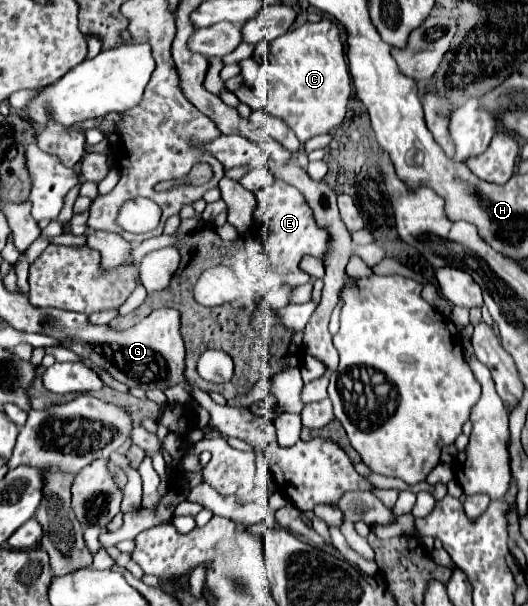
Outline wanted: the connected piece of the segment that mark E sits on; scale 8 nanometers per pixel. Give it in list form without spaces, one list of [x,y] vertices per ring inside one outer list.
[[[276,180],[274,186],[258,190],[256,200],[258,200],[258,206],[256,206],[254,218],[256,218],[256,222],[266,226],[264,242],[266,242],[272,270],[280,276],[280,280],[284,284],[306,284],[308,274],[304,274],[298,268],[298,262],[304,254],[322,258],[326,252],[326,244],[328,244],[328,232],[316,226],[314,218],[312,218],[312,210],[304,202],[304,196],[286,182]]]

